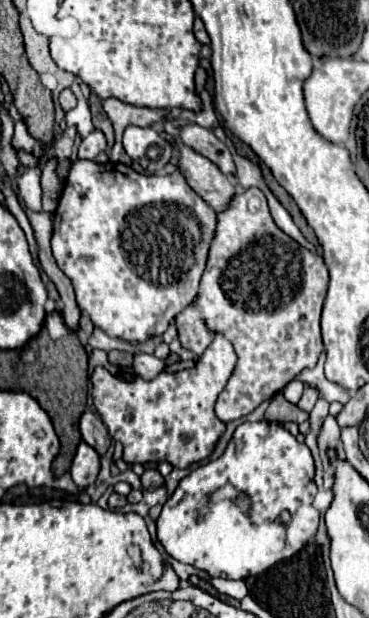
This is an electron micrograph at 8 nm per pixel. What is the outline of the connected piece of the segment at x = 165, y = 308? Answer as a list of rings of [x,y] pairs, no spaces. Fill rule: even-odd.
[[[74,161],[66,183],[64,183],[64,191],[62,197],[58,201],[58,209],[54,213],[54,235],[52,235],[52,253],[54,259],[58,263],[58,267],[64,271],[64,275],[72,281],[74,291],[76,291],[76,301],[78,307],[90,315],[92,323],[96,327],[100,327],[106,335],[110,337],[118,337],[118,339],[126,339],[126,341],[144,341],[150,335],[162,335],[166,331],[166,327],[170,325],[170,321],[186,307],[194,301],[196,293],[198,293],[198,285],[200,285],[200,277],[206,269],[206,261],[208,261],[208,251],[210,251],[210,243],[216,235],[216,211],[186,183],[184,175],[180,169],[176,169],[170,175],[142,175],[138,171],[134,171],[132,167],[124,165],[124,163],[94,163],[94,161]]]

